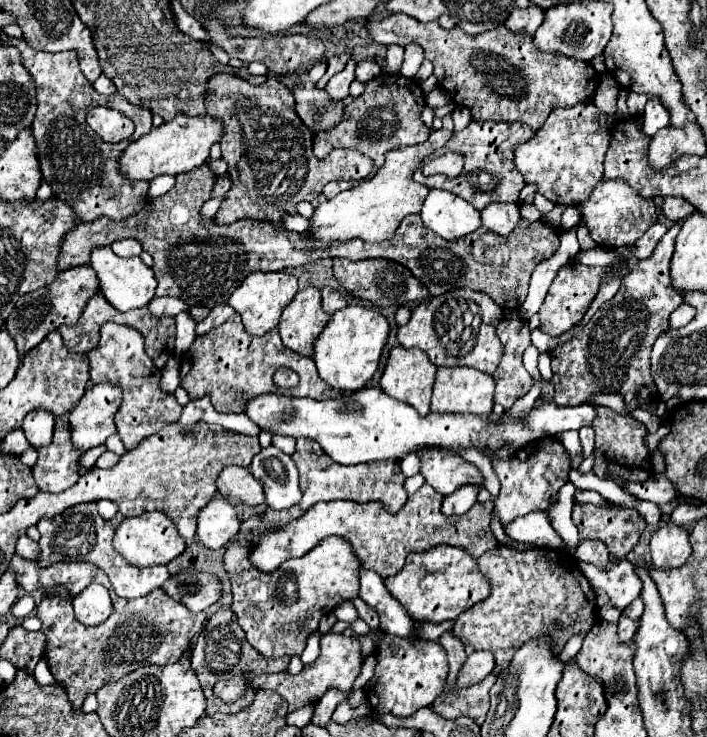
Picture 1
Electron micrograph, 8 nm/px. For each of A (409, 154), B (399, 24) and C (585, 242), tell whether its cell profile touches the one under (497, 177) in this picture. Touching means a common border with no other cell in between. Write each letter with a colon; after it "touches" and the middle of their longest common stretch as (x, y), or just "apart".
A: touches (447, 141)
B: touches (505, 122)
C: apart

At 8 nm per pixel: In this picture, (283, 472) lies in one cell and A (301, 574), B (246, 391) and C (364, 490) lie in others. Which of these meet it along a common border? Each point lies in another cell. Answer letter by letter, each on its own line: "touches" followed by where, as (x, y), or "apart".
A: apart
B: apart
C: touches (298, 485)

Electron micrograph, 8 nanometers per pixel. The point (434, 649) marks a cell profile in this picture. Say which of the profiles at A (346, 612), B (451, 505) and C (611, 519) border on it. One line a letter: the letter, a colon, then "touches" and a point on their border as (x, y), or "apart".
A: apart
B: apart
C: apart

